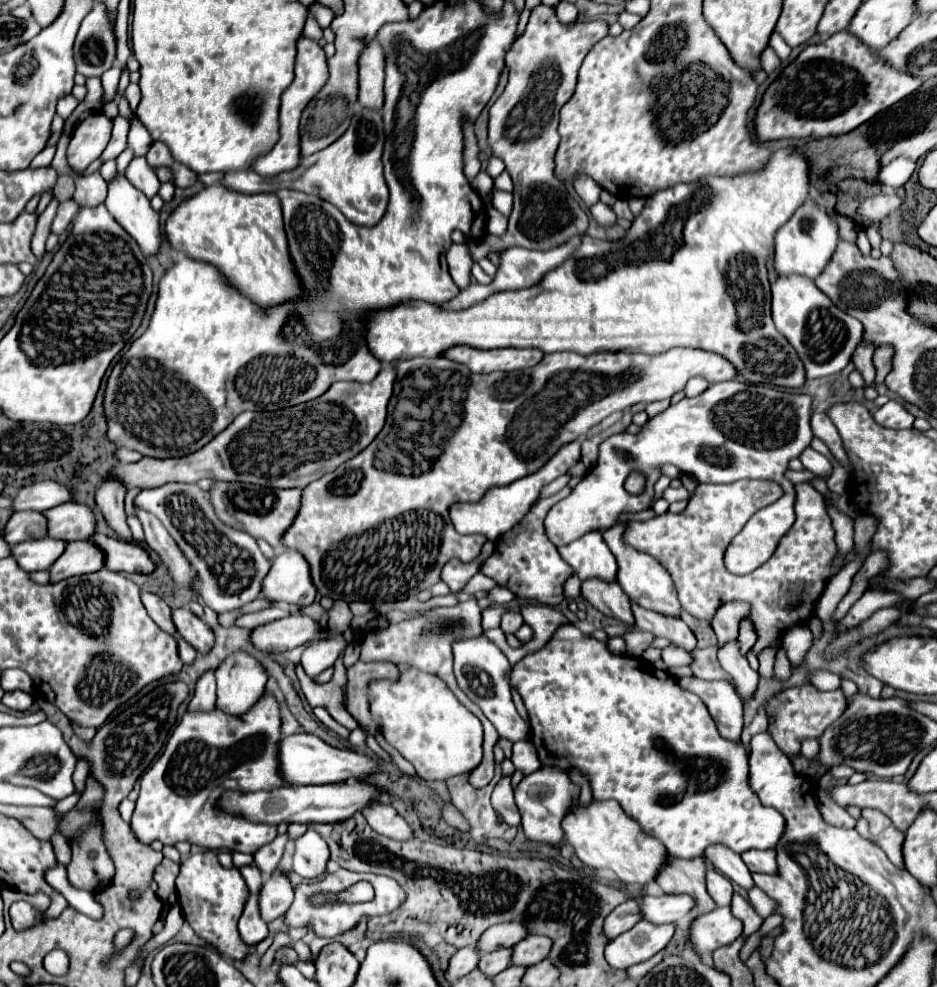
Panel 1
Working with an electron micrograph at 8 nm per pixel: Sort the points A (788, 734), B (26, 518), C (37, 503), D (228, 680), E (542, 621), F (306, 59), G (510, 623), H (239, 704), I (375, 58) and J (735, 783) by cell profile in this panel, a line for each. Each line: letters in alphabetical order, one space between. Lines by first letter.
A
B
C
D H
E
F
G
I
J

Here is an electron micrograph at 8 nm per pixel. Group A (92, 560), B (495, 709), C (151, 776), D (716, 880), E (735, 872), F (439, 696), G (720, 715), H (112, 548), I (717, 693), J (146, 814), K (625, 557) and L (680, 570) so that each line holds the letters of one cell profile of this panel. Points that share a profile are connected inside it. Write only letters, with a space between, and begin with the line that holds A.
A
B
C J
D
E
F
G I
H
K
L

